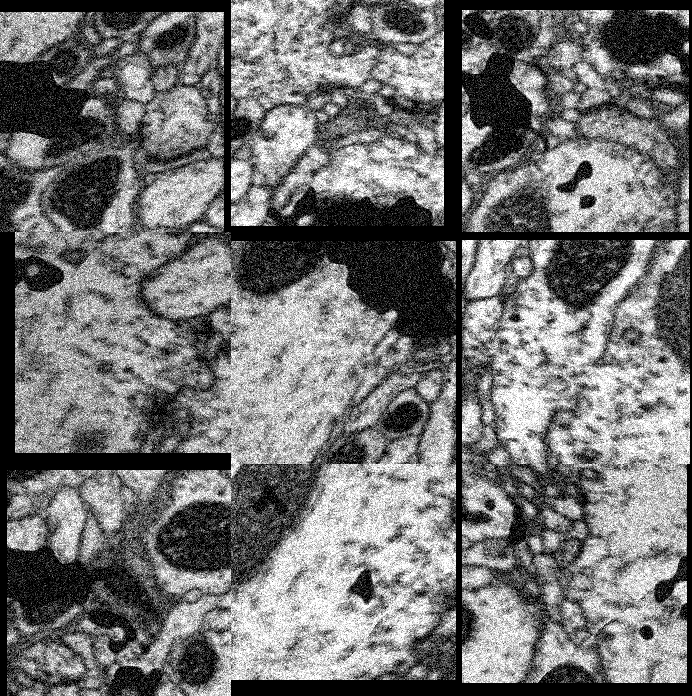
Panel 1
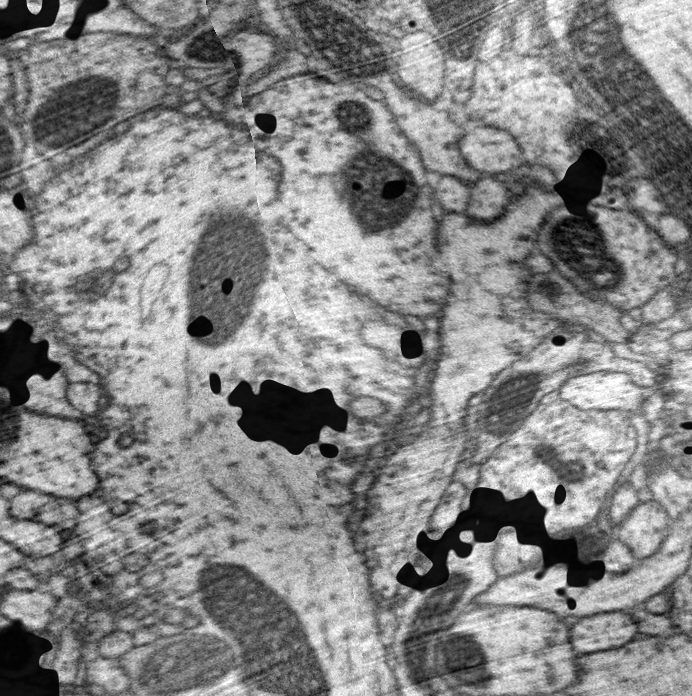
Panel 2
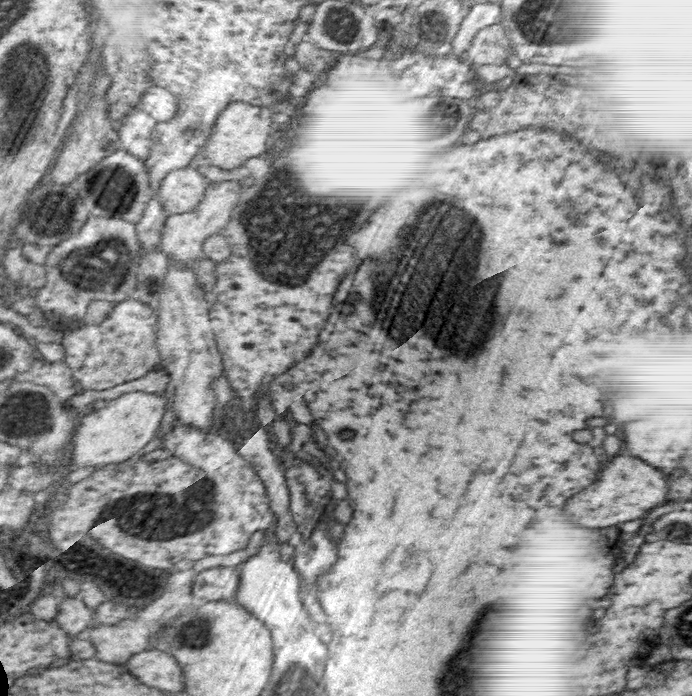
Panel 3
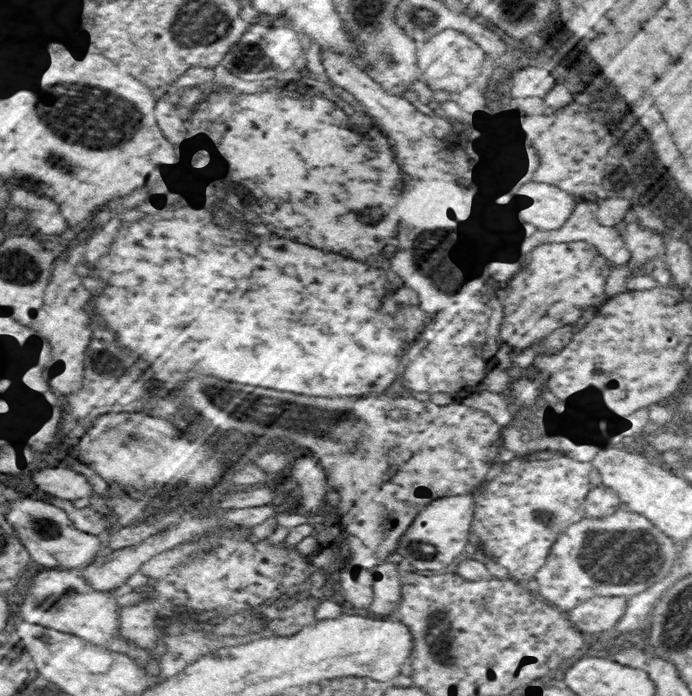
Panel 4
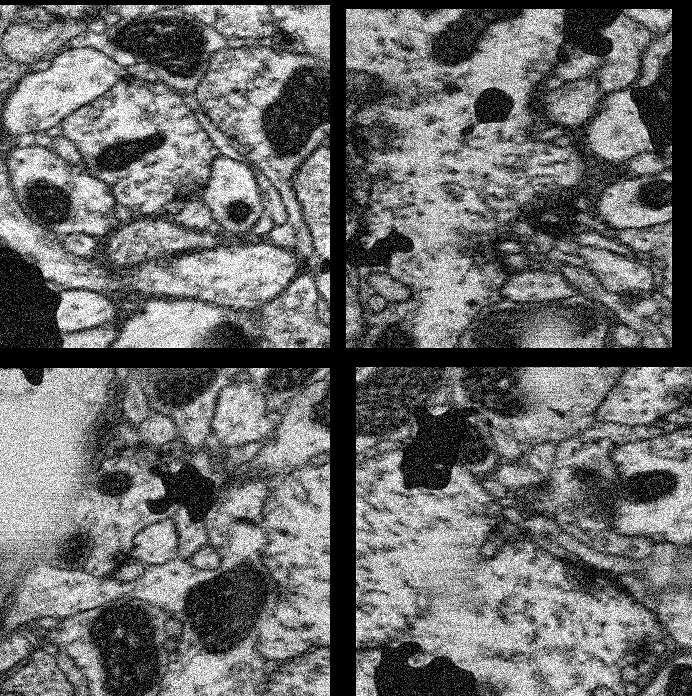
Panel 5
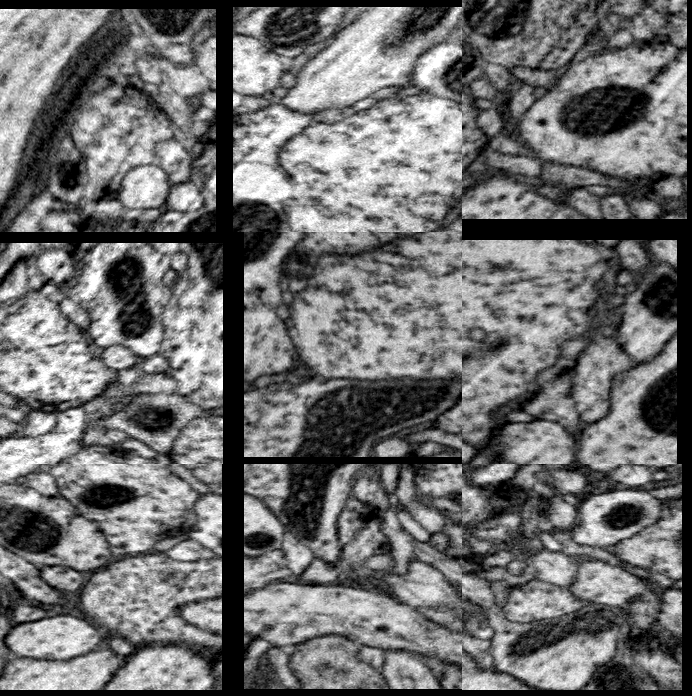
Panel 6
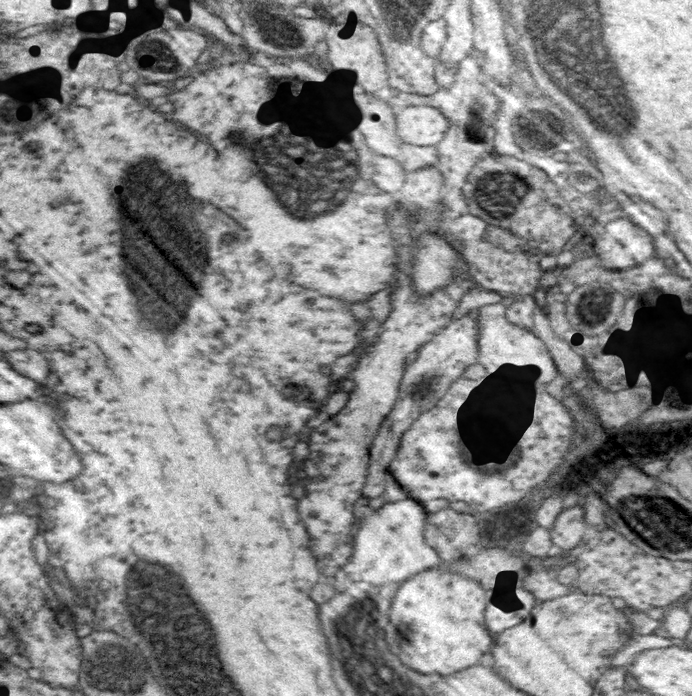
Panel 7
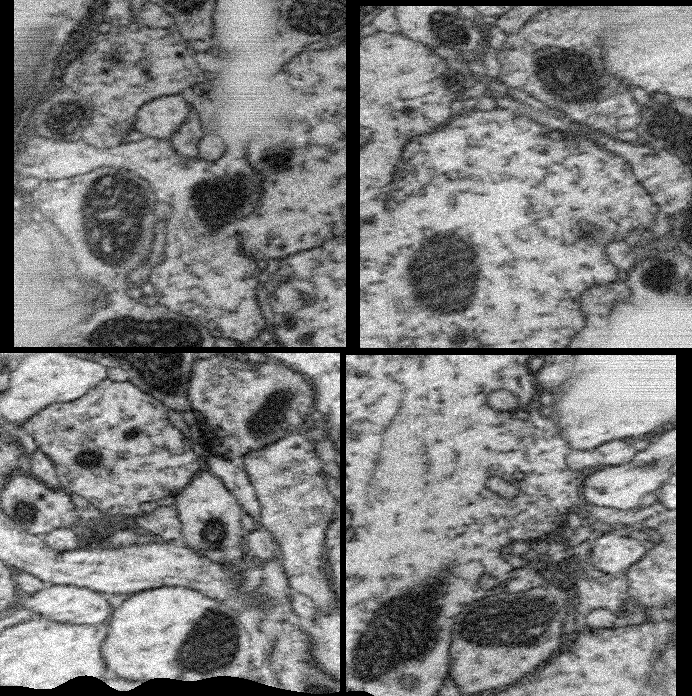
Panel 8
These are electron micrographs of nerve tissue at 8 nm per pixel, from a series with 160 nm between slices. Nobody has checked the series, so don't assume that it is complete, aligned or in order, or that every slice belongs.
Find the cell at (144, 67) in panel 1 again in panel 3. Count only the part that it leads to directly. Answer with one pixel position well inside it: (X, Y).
(17, 270)

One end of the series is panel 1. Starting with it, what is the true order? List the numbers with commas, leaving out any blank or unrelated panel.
1, 3, 7, 2, 8, 5, 6, 4

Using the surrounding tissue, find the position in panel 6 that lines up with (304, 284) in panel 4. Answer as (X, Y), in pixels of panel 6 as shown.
(386, 267)

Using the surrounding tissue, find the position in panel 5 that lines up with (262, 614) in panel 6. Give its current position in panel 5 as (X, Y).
(238, 279)

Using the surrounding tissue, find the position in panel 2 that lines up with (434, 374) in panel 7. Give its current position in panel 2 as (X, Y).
(503, 408)

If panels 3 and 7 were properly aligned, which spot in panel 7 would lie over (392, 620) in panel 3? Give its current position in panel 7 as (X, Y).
(246, 574)

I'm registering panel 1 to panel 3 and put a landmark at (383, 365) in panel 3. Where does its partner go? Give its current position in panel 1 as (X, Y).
(637, 410)

